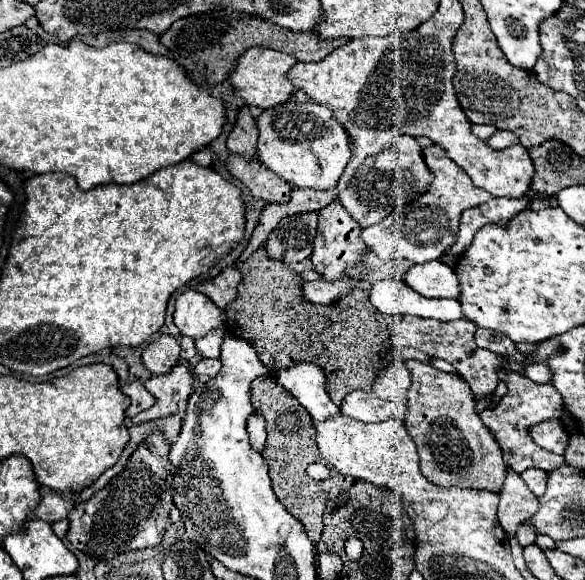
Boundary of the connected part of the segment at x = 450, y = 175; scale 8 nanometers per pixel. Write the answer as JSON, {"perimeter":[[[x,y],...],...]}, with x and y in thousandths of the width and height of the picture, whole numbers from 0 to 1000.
{"perimeter":[[[750,250],[723,257],[723,271],[744,309],[733,319],[733,329],[709,347],[709,360],[679,360],[665,367],[651,384],[617,398],[617,412],[627,419],[627,426],[658,450],[699,447],[706,453],[730,453],[750,447],[761,436],[761,429],[768,429],[781,412],[788,367],[839,343],[832,329],[815,326],[805,316],[802,302],[788,288],[781,288]]]}

